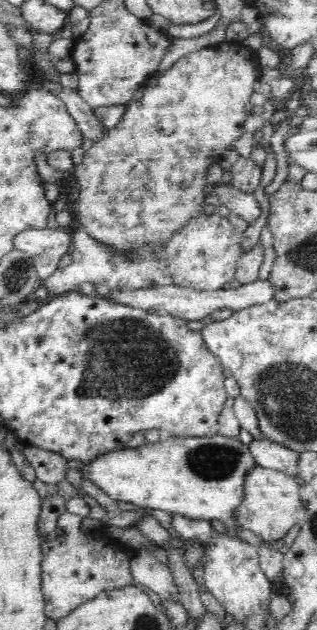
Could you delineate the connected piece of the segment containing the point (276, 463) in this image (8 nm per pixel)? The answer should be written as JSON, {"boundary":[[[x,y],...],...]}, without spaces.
{"boundary":[[[267,438],[254,439],[249,444],[249,449],[259,466],[278,470],[290,476],[297,475],[300,452],[286,448]]]}

